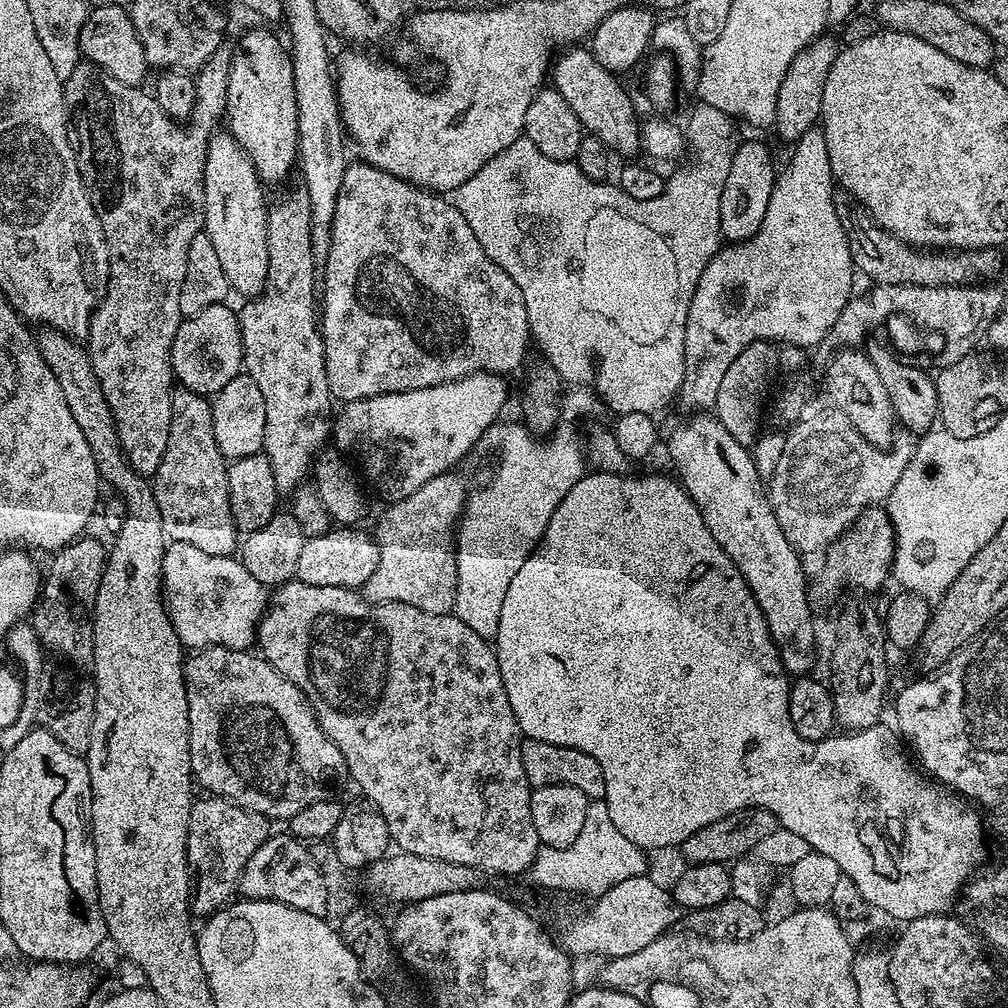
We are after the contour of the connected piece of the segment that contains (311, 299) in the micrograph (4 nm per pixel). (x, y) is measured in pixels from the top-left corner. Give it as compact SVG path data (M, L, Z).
M296 186L289 192L284 192L275 201L271 201L268 210L268 249L270 250L270 270L268 281L259 296L253 296L247 301L243 309L239 309L240 329L242 330L242 344L244 346L244 367L243 371L254 382L258 382L258 390L262 390L262 402L266 402L266 434L264 435L264 447L262 455L270 462L270 470L274 470L274 482L277 493L292 494L309 479L318 457L325 451L330 437L334 432L334 397L330 390L330 382L326 382L326 358L324 357L324 334L322 331L322 316L318 311L318 262L314 258L314 246L312 245L312 219L310 218L310 198L302 186Z

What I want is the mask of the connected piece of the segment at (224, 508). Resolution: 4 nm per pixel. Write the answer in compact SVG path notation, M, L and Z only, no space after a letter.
M177 387L172 394L170 438L162 466L150 483L162 514L165 537L172 542L198 546L205 554L231 556L238 548L238 529L230 510L229 461L216 441L214 404L188 388Z

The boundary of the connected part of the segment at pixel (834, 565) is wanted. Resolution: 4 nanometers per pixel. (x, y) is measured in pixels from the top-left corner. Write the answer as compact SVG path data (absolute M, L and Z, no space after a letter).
M873 506L867 508L827 549L824 576L832 588L857 588L860 594L876 594L890 580L895 553L896 535L887 511L883 507Z

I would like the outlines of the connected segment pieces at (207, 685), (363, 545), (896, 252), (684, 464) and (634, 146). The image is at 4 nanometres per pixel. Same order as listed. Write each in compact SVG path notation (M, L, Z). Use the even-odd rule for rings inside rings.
M202 648L195 654L189 655L184 661L184 685L186 686L186 702L188 703L188 717L190 718L190 762L192 763L192 775L195 783L205 788L205 793L219 796L225 800L232 800L238 806L242 806L251 812L257 812L267 816L269 821L291 821L293 816L298 815L306 806L310 806L319 800L329 799L332 787L348 776L348 764L342 756L342 750L334 746L332 739L322 730L319 718L312 709L312 701L305 696L304 691L294 682L290 682L275 668L268 663L263 656L252 650L243 648Z
M336 526L318 537L305 539L298 558L295 579L310 586L338 586L363 589L364 584L378 570L378 546L371 531L363 532L360 526Z
M836 192L838 218L844 221L852 263L876 280L877 285L901 284L902 286L926 286L927 288L961 288L967 284L977 286L996 282L1004 268L1003 251L1000 248L969 248L967 250L921 250L880 227L849 192Z
M692 414L685 424L680 424L668 436L668 456L676 467L675 475L688 496L698 506L705 526L714 534L718 546L726 550L730 562L738 566L745 582L750 586L754 598L764 615L772 641L780 651L784 671L799 678L811 673L812 651L816 648L816 624L812 621L812 604L808 601L808 580L804 577L801 553L786 542L782 526L772 512L772 501L768 499L765 481L756 469L753 453L726 430L719 418L712 414Z
M572 46L555 57L550 68L550 84L556 91L566 98L570 110L578 114L578 122L591 135L604 143L609 153L624 158L632 158L637 151L641 151L640 130L641 121L636 121L636 108L628 97L626 89L620 85L621 77L617 73L606 70L606 66L598 63L591 51L584 46Z

